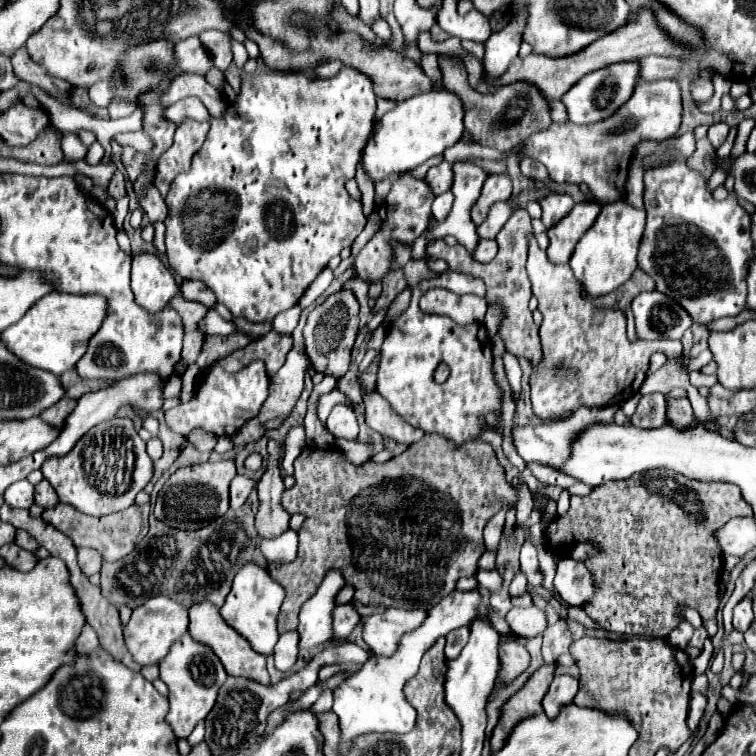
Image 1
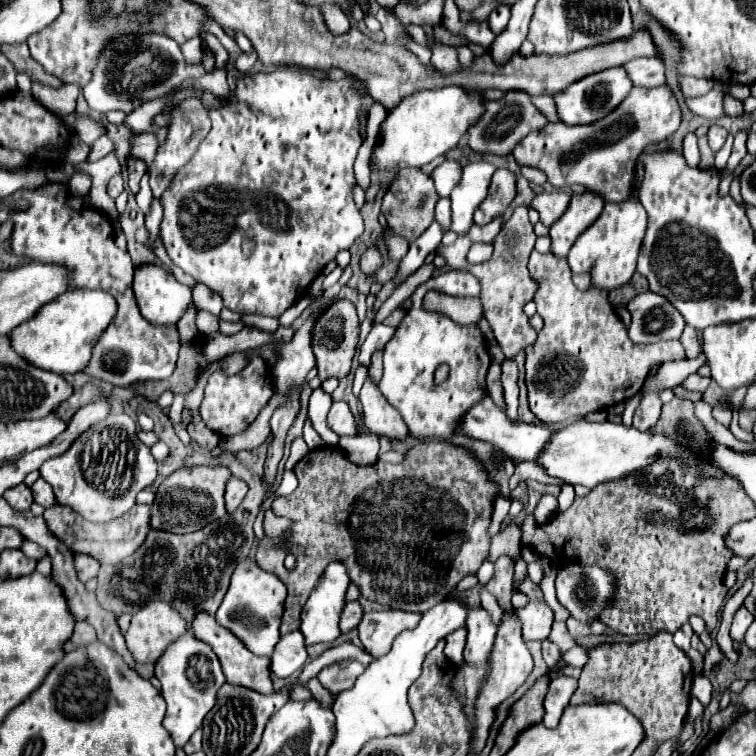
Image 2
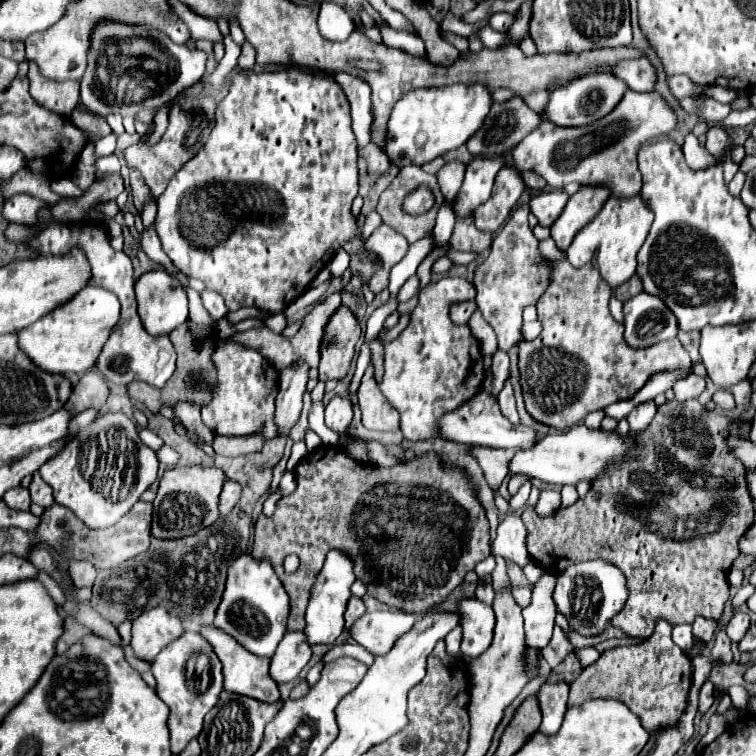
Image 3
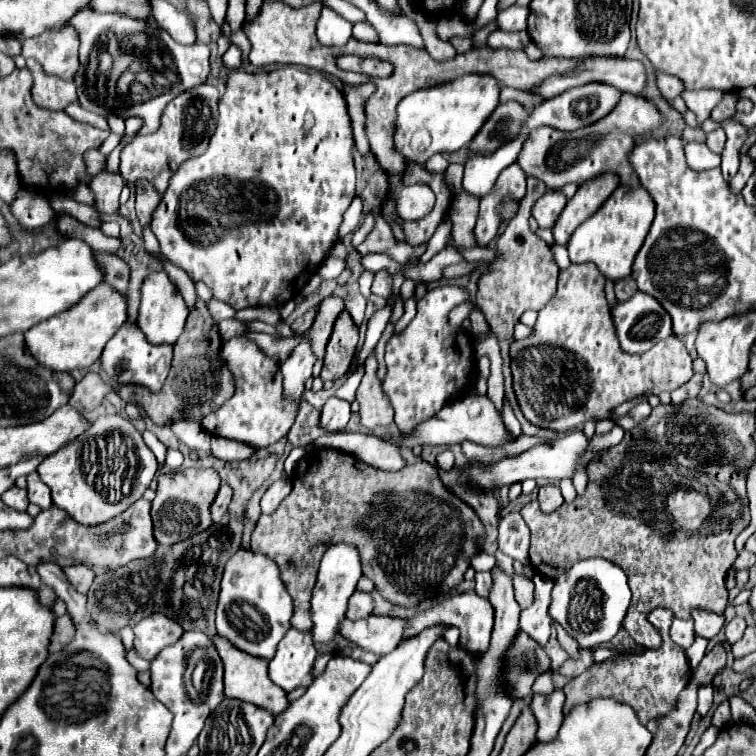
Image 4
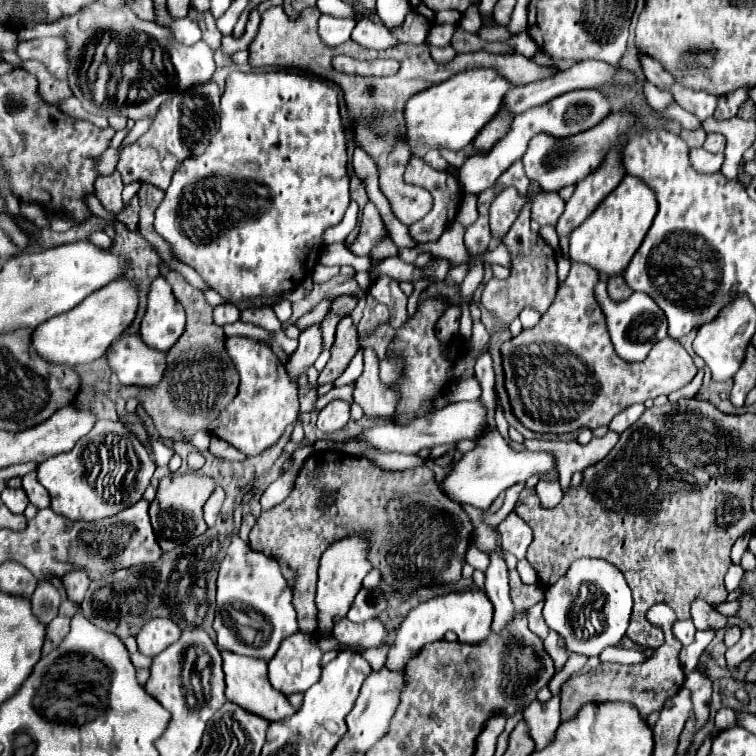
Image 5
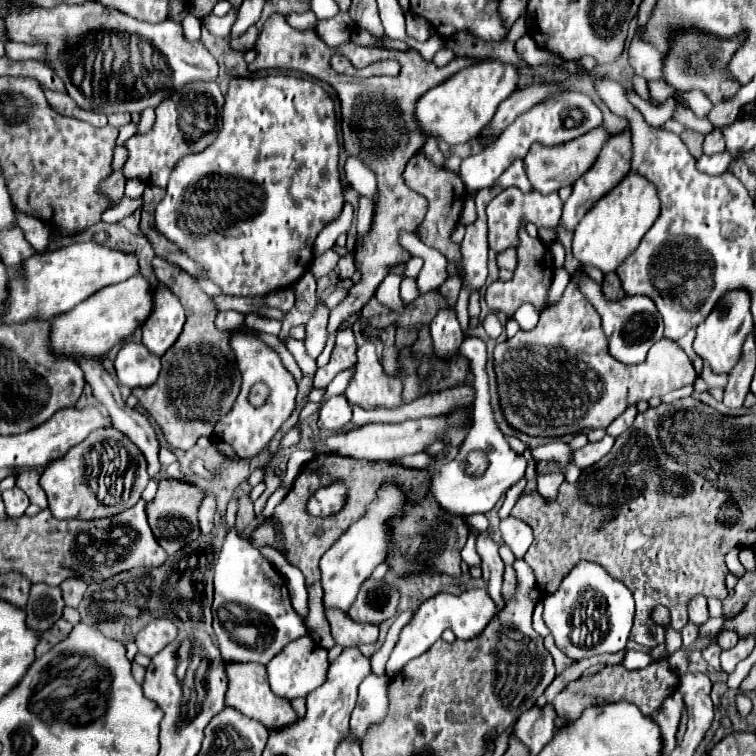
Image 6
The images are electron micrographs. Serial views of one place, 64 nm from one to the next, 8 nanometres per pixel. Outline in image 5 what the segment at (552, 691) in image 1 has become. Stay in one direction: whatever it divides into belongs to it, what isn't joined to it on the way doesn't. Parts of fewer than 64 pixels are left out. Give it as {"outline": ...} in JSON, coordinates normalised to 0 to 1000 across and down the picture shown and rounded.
{"outline":[[[730,921],[725,929],[706,926],[693,937],[693,950],[709,989],[720,989],[733,979],[733,971],[741,960],[741,921]]]}

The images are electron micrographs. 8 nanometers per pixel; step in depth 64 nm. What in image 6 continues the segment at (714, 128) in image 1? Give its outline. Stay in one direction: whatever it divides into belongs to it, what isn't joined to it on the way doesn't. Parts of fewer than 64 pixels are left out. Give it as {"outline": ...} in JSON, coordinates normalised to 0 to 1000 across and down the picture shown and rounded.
{"outline":[[[944,172],[931,183],[931,204],[950,204],[950,201],[958,201],[958,180],[952,172]]]}

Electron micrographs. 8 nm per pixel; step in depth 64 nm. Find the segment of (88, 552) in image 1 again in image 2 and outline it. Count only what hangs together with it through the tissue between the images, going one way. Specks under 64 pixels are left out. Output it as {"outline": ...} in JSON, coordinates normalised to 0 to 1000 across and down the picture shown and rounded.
{"outline":[[[106,733],[106,735],[98,738],[98,743],[101,743],[103,765],[106,765],[108,770],[116,770],[119,765],[124,765],[124,762],[130,759],[132,743],[130,743],[124,735],[111,735],[111,733]]]}

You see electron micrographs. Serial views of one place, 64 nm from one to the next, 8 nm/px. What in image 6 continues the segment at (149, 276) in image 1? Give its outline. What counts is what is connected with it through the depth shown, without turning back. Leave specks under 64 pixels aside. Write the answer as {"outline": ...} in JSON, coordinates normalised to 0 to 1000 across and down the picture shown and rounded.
{"outline":[[[206,378],[206,402],[201,407],[201,418],[188,429],[188,455],[214,471],[238,444],[243,431],[243,407],[238,397],[217,378]]]}

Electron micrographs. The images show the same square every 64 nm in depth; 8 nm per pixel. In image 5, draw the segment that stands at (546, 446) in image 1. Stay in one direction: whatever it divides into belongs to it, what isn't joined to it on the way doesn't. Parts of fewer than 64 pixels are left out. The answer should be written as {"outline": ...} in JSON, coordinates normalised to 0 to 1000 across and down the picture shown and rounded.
{"outline":[[[638,529],[627,532],[601,532],[593,534],[571,550],[558,550],[545,556],[540,563],[526,563],[521,558],[500,558],[489,569],[474,574],[474,579],[484,582],[495,593],[505,598],[532,598],[532,601],[550,601],[558,593],[574,593],[582,587],[603,587],[608,582],[630,582],[635,571],[640,571],[640,561],[646,561],[646,540],[640,537]]]}

